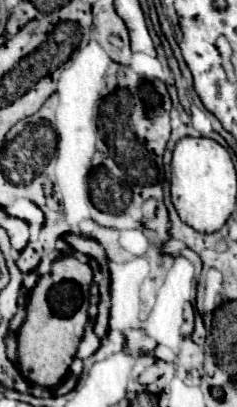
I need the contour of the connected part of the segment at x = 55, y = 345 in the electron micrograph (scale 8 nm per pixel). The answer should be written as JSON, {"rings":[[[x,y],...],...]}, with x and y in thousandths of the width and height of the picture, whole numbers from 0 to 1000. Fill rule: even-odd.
{"rings":[[[308,627],[241,636],[224,646],[224,666],[207,676],[165,681],[122,730],[114,784],[72,823],[72,887],[114,936],[173,951],[232,951],[291,916],[291,897],[316,877],[316,862],[350,828],[350,808],[376,789],[367,759],[384,690],[384,656],[316,636]]]}

